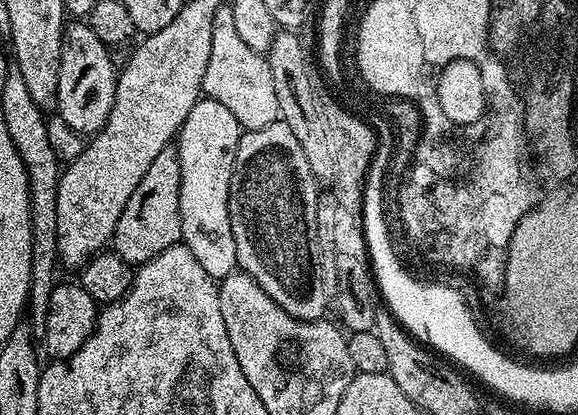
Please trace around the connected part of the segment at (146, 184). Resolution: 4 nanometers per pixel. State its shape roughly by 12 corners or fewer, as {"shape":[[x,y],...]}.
{"shape":[[170,145],[130,193],[111,250],[129,265],[182,240]]}

